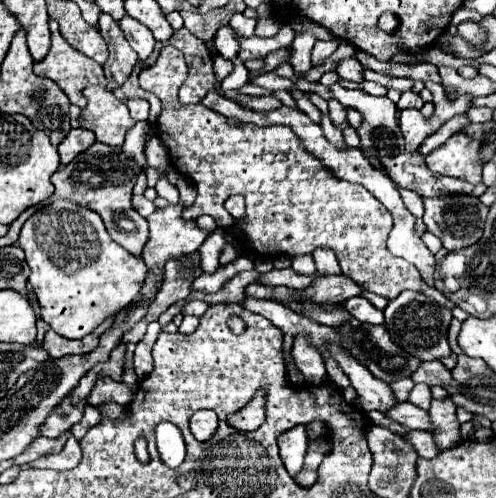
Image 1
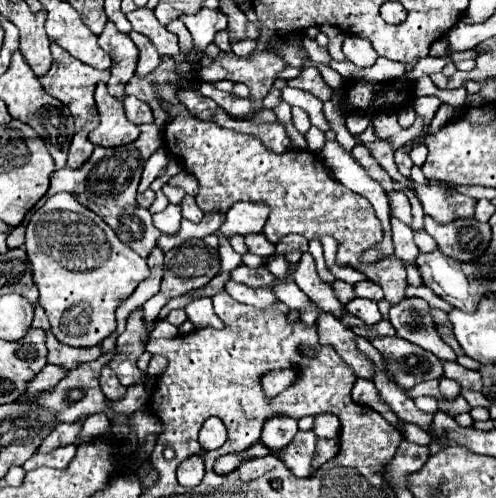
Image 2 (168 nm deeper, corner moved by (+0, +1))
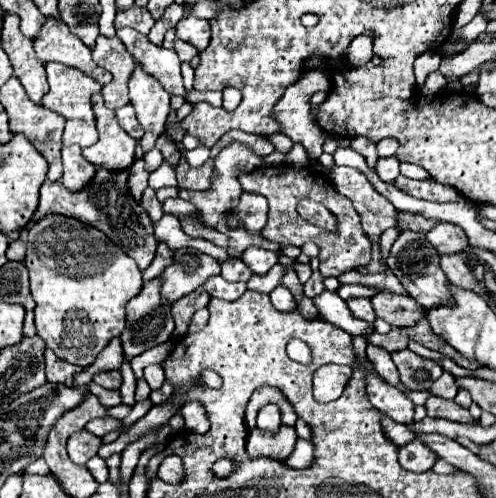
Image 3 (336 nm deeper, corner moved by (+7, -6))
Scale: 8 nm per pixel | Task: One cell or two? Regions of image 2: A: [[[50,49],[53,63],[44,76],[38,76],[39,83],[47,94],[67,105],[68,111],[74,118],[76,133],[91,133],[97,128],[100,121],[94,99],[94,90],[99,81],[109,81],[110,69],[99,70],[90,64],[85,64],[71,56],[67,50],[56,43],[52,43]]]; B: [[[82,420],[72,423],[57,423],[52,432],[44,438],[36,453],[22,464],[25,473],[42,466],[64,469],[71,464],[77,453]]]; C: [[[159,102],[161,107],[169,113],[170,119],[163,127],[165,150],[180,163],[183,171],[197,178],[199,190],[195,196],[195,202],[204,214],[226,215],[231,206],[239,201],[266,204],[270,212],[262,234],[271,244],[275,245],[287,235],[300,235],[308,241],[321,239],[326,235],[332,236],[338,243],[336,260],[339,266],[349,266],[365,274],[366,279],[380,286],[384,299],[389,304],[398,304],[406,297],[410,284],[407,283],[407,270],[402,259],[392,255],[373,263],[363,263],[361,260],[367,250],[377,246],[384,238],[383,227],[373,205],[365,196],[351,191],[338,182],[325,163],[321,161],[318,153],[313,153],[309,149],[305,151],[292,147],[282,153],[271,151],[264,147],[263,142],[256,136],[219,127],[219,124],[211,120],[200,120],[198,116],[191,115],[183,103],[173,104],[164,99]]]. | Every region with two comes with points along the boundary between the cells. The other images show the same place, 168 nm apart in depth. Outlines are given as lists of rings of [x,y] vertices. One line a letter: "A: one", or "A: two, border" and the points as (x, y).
A: one
B: two, border (76, 443), (69, 443), (46, 453), (36, 453)
C: one

